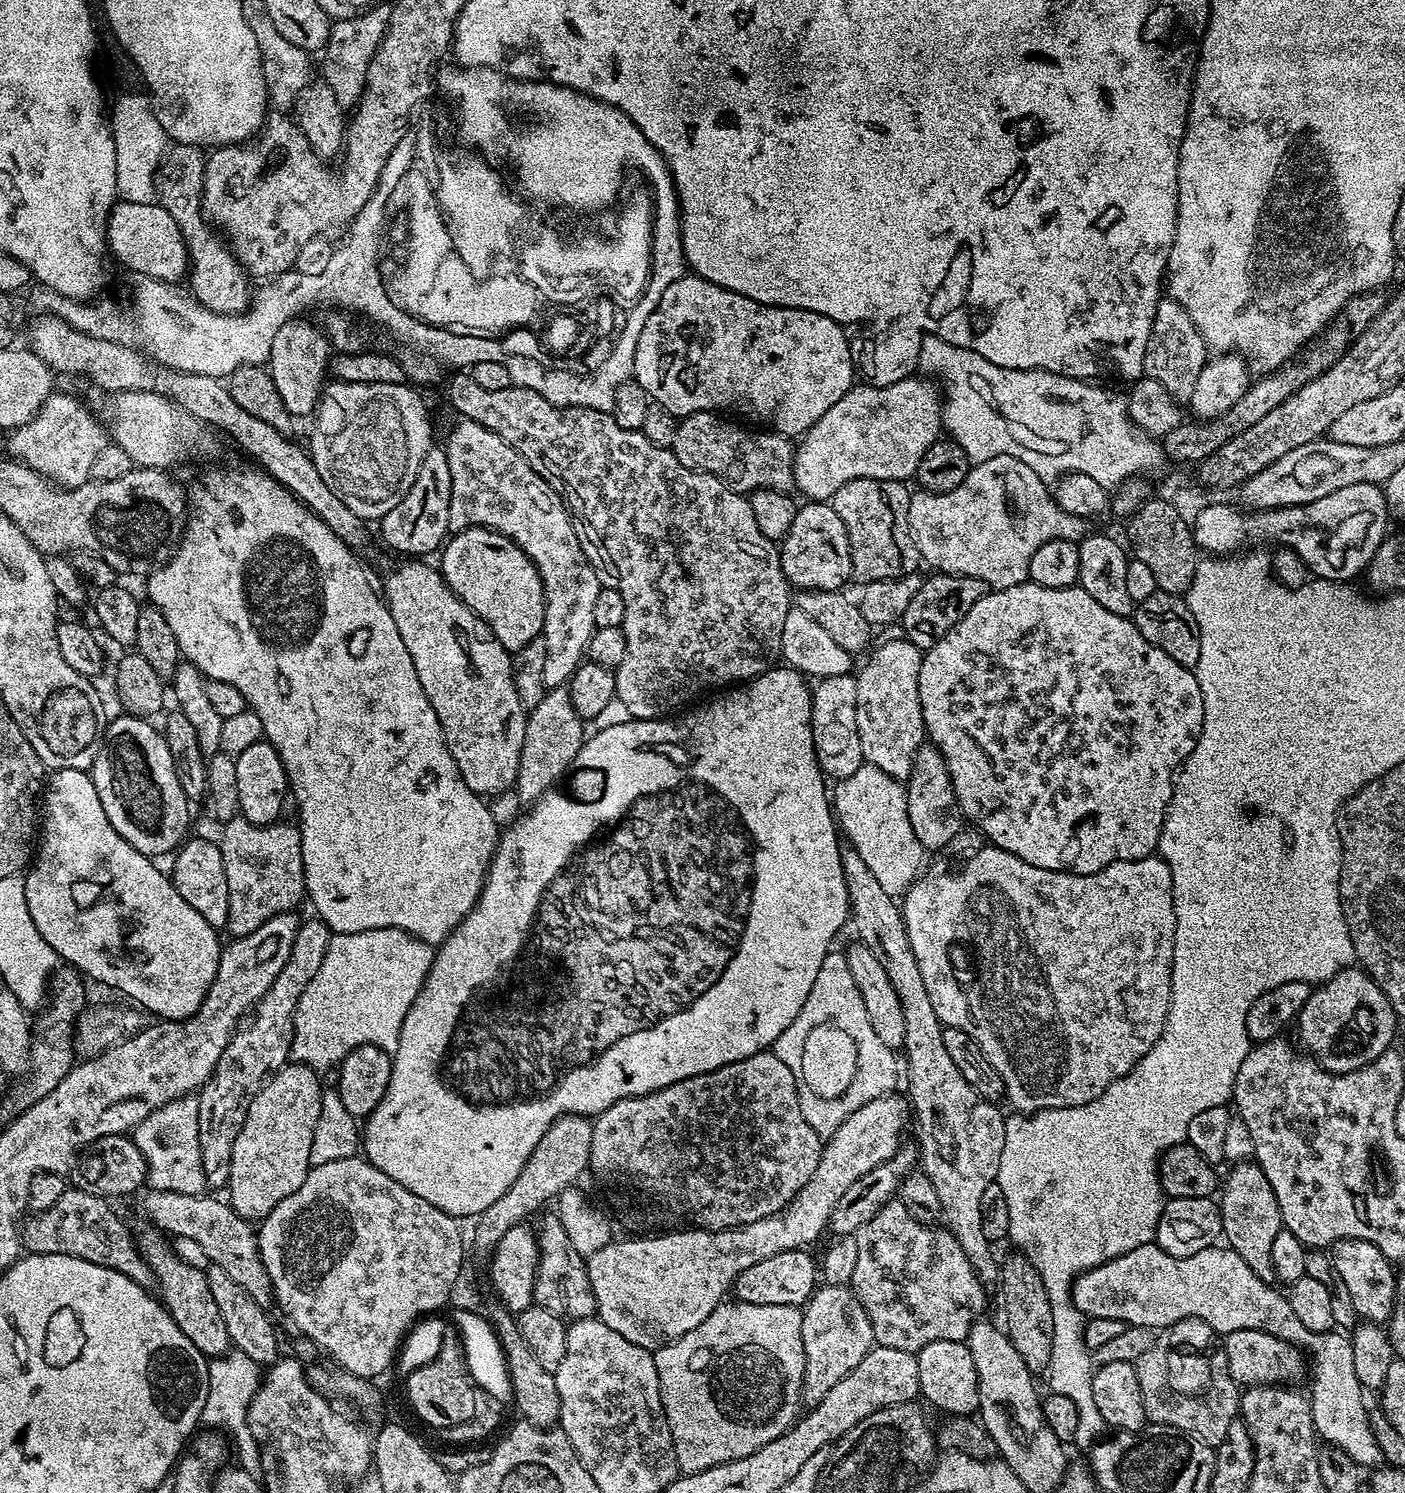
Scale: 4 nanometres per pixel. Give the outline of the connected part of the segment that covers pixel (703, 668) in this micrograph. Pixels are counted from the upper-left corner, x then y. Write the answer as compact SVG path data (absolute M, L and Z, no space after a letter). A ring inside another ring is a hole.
M464 370L457 371L451 379L453 380L448 384L448 400L452 403L454 411L461 412L459 414L461 417L485 424L490 430L494 430L498 438L514 446L514 450L518 450L518 454L522 454L522 458L530 462L535 472L539 472L545 478L551 478L559 485L564 502L568 506L568 515L571 516L572 525L578 534L578 542L590 566L594 566L603 587L613 588L622 594L625 602L625 620L622 627L626 638L626 652L621 664L614 671L616 673L616 698L622 700L631 719L658 720L667 717L691 705L693 703L691 700L699 692L704 692L707 688L720 690L725 686L736 686L741 682L753 680L781 659L782 626L786 623L786 614L790 607L790 585L784 577L777 541L766 538L766 534L758 530L758 521L754 519L754 510L745 493L734 491L730 485L723 484L720 479L711 476L708 472L697 472L695 468L682 466L682 462L678 462L678 458L670 448L654 446L654 442L647 440L643 432L622 430L622 426L618 426L612 412L552 405L542 394L515 386L506 390L486 390L483 386L478 386L478 382L474 382L471 374Z

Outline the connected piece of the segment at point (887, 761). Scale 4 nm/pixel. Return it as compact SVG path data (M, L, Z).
M907 638L877 643L872 657L855 673L858 686L858 738L862 741L865 764L878 766L882 774L907 781L914 766L914 754L925 743L922 702L918 702L918 670L922 666L922 650Z

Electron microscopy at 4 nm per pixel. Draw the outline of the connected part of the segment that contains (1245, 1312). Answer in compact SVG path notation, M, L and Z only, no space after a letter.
M1154 1242L1143 1244L1138 1250L1130 1250L1130 1254L1122 1254L1076 1277L1072 1282L1072 1305L1085 1318L1118 1318L1126 1326L1153 1330L1169 1328L1180 1319L1197 1316L1208 1322L1216 1334L1263 1329L1266 1334L1306 1350L1311 1364L1310 1399L1317 1437L1325 1445L1341 1448L1358 1465L1375 1465L1380 1451L1364 1408L1365 1393L1358 1382L1358 1374L1354 1374L1351 1339L1340 1330L1306 1330L1279 1287L1258 1278L1234 1249L1221 1248L1203 1248L1198 1254L1178 1258L1166 1254L1166 1250Z

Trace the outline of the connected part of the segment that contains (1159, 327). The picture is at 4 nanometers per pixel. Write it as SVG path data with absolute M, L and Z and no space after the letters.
M1161 299L1156 305L1154 326L1150 330L1150 342L1146 346L1144 376L1154 382L1162 382L1162 386L1166 386L1166 390L1177 402L1188 402L1194 394L1194 385L1198 383L1198 374L1202 374L1209 356L1210 349L1198 326L1190 322L1190 314L1182 310L1178 301Z

